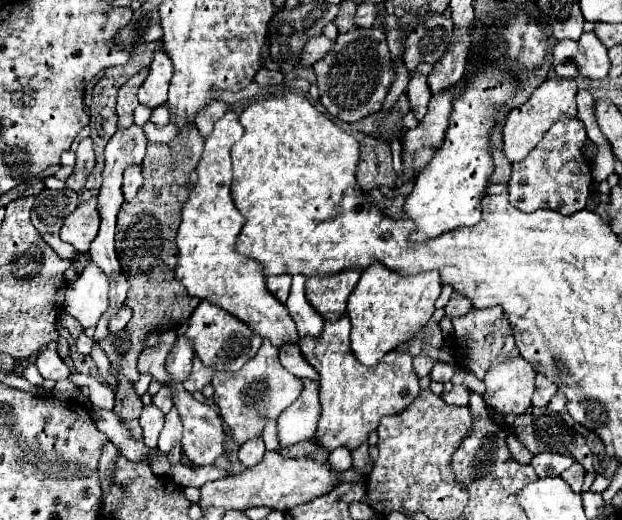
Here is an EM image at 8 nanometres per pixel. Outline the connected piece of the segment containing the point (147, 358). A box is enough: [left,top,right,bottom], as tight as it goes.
[138,331,176,385]

